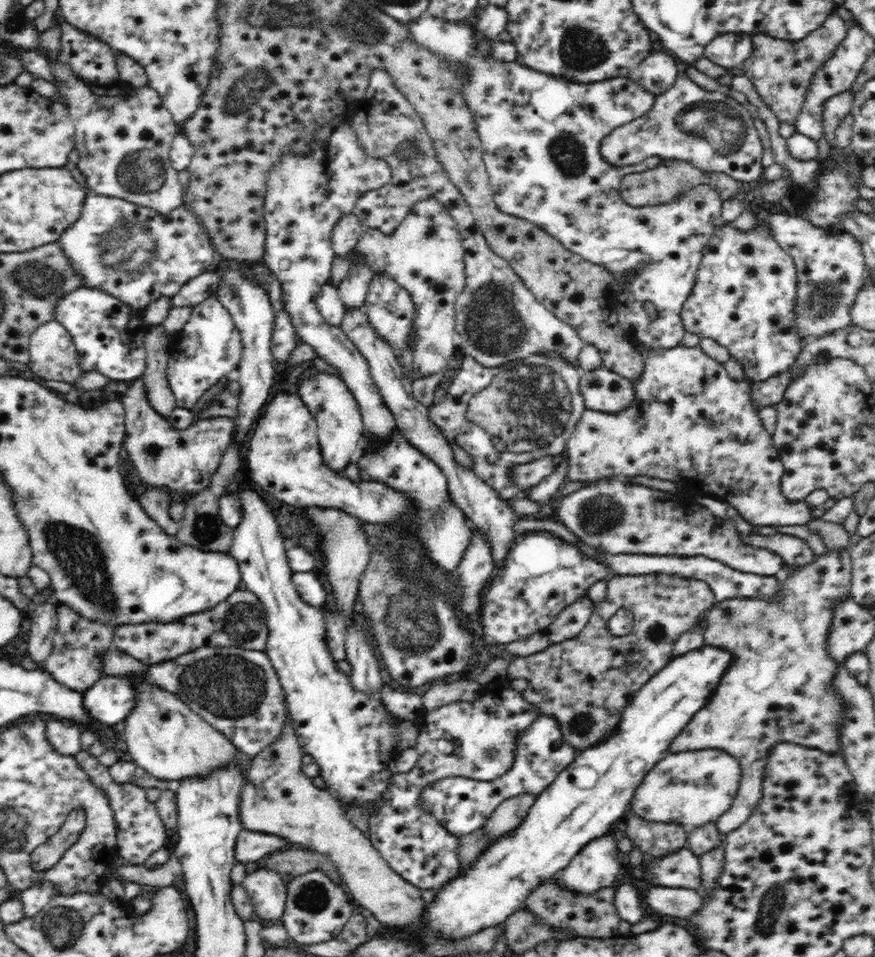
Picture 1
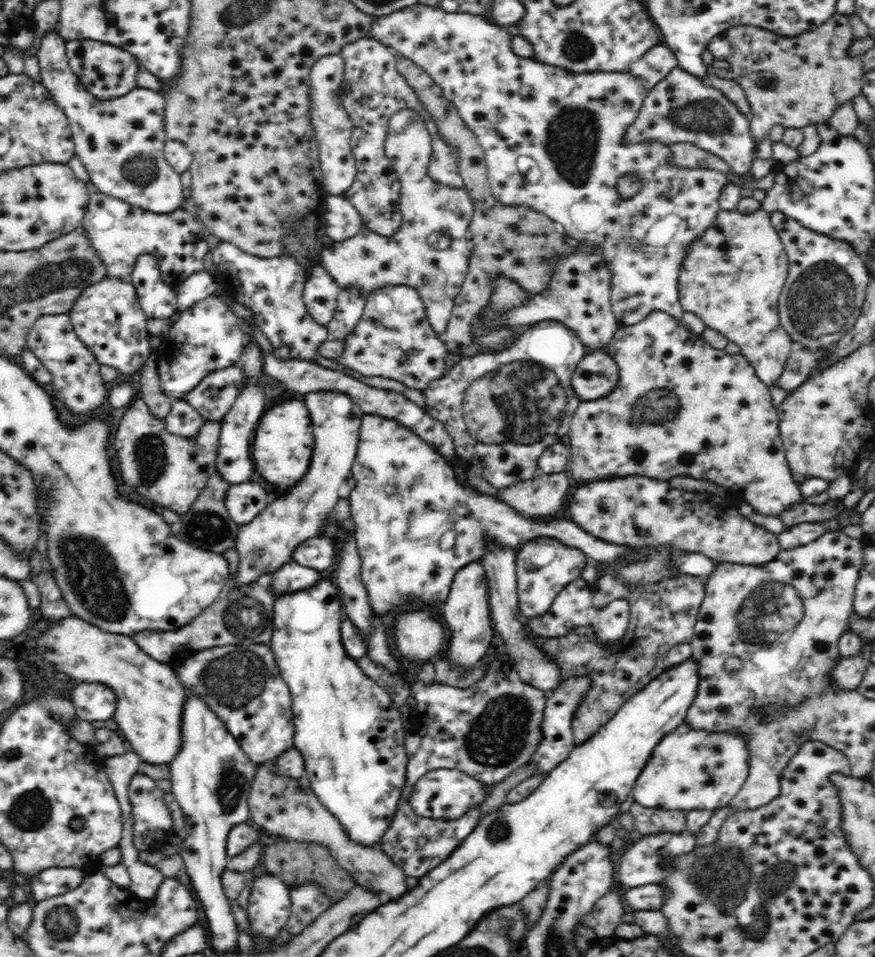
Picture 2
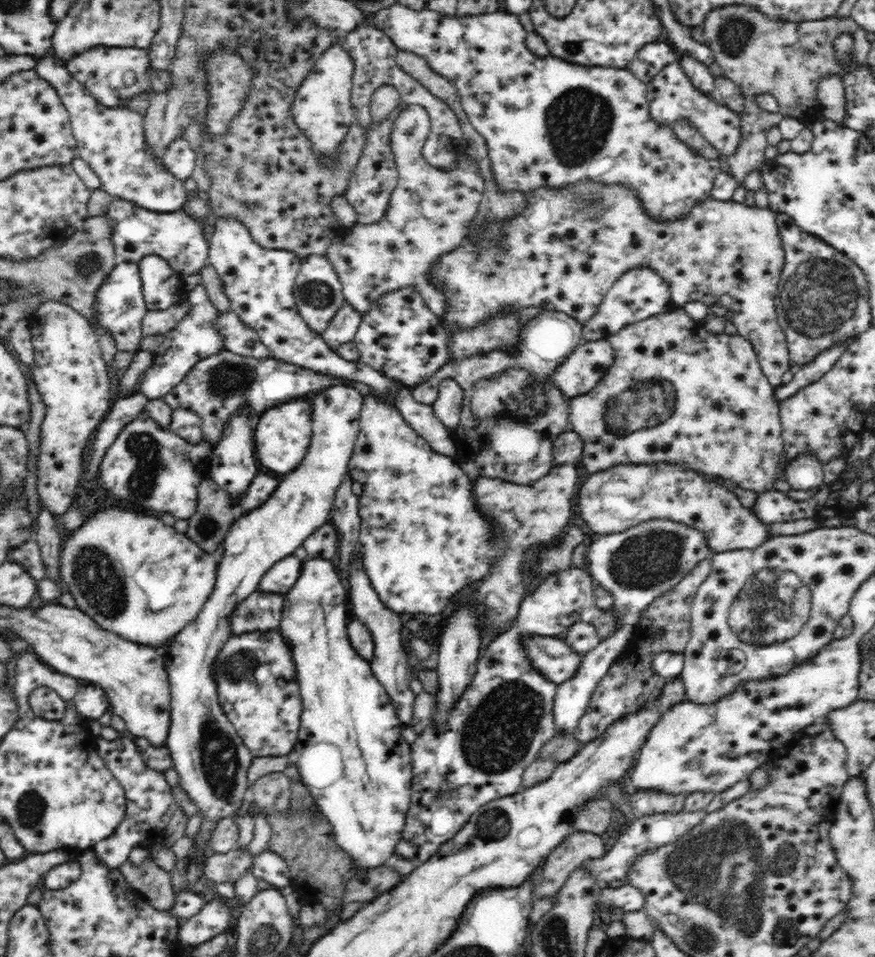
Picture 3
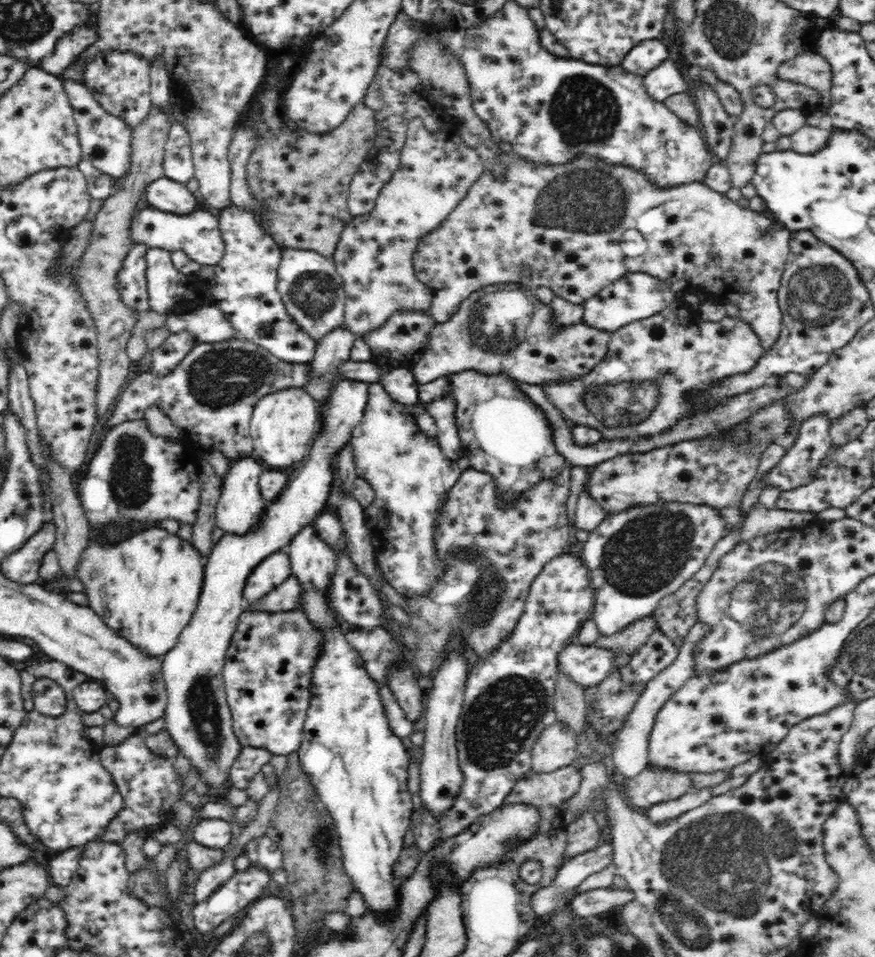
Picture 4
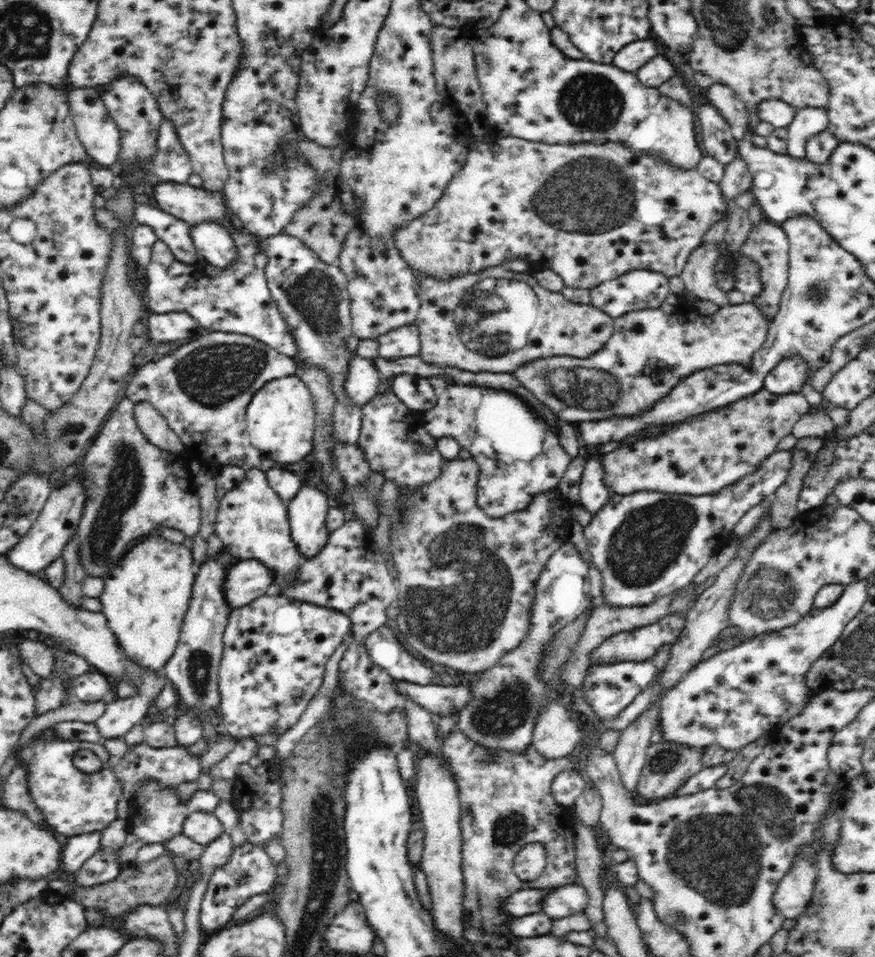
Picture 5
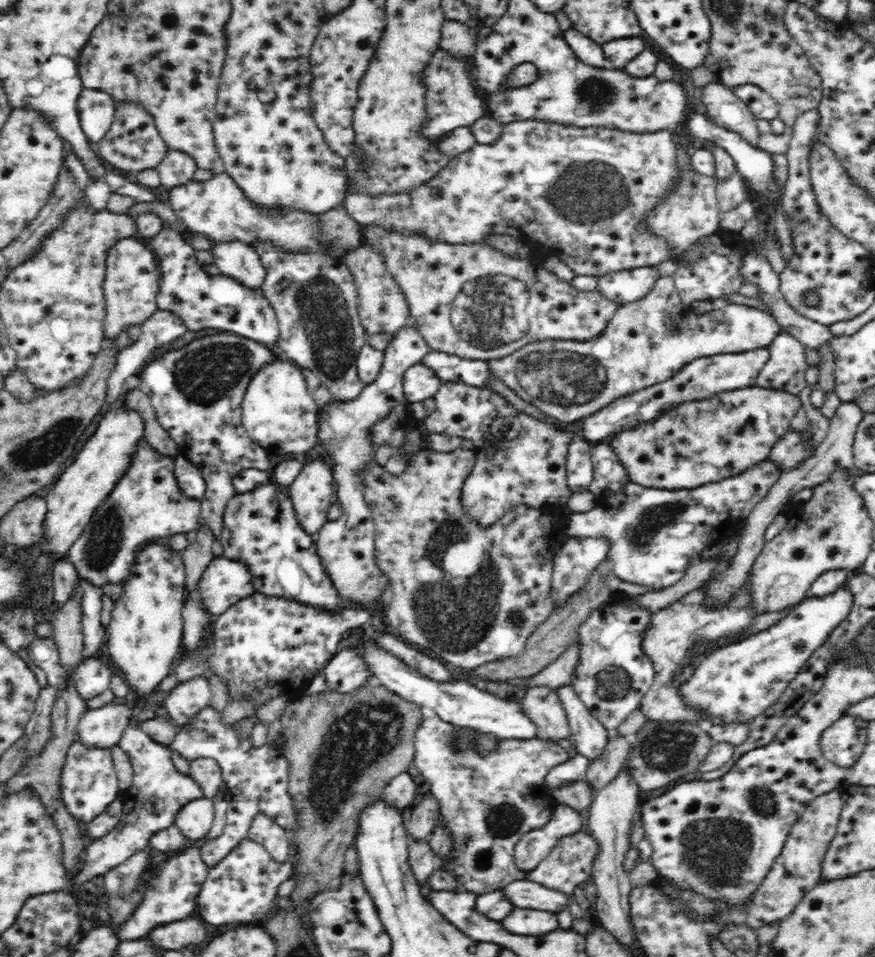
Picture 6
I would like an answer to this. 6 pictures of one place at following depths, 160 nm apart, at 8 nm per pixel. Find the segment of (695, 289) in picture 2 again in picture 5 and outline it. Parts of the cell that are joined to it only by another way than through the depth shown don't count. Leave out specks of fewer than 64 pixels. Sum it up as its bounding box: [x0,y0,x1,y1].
[395,138,790,324]

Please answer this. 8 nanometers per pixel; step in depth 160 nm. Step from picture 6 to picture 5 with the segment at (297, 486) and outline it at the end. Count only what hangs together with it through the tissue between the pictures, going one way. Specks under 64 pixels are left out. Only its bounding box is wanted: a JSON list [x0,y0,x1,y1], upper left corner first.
[288,484,328,560]

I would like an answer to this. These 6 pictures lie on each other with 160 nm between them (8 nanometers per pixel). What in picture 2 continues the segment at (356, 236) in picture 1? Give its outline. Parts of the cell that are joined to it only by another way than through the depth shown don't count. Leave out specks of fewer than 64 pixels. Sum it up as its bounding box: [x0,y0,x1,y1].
[324,194,364,242]

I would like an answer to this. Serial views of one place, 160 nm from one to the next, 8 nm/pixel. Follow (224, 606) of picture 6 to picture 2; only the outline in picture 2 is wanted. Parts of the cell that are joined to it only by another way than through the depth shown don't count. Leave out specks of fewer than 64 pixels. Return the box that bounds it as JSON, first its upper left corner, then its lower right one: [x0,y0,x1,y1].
[267,560,322,594]

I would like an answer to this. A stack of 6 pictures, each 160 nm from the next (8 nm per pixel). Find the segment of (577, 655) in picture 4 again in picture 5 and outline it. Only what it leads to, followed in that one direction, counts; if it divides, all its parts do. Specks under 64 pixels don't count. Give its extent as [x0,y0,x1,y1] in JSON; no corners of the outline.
[588,614,686,667]

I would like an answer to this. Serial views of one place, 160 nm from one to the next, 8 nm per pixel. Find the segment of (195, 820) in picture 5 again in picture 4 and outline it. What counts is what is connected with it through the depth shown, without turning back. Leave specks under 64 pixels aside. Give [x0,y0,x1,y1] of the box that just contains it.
[192,819,232,849]

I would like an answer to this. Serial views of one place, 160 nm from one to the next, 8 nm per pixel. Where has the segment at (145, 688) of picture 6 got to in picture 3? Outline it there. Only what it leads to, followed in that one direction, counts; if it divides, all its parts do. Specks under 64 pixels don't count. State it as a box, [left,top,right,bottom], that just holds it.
[59,507,218,648]

